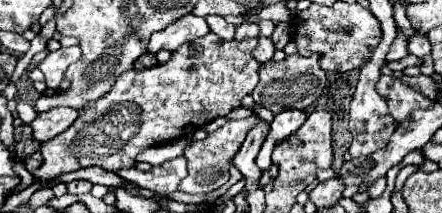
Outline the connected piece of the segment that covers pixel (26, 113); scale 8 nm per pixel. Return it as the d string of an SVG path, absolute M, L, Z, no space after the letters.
M18 101L18 117L20 117L20 121L22 123L32 123L34 119L36 119L36 109L30 105L30 103L26 103L26 101Z

